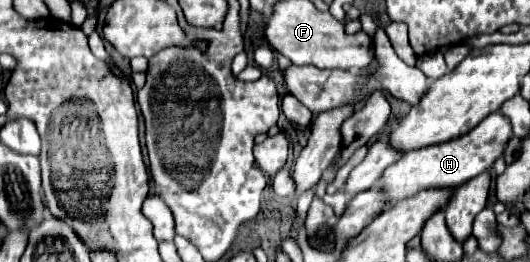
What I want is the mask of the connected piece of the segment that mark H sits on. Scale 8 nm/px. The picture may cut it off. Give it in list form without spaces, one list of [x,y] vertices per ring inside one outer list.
[[[499,111],[491,113],[475,129],[471,129],[469,133],[457,139],[405,153],[405,157],[401,157],[397,165],[391,165],[383,173],[381,185],[385,187],[391,201],[399,201],[401,197],[411,197],[413,193],[419,193],[421,189],[431,189],[433,185],[457,185],[459,187],[465,181],[489,171],[495,165],[495,161],[505,153],[505,147],[511,135],[513,135],[511,121]]]

